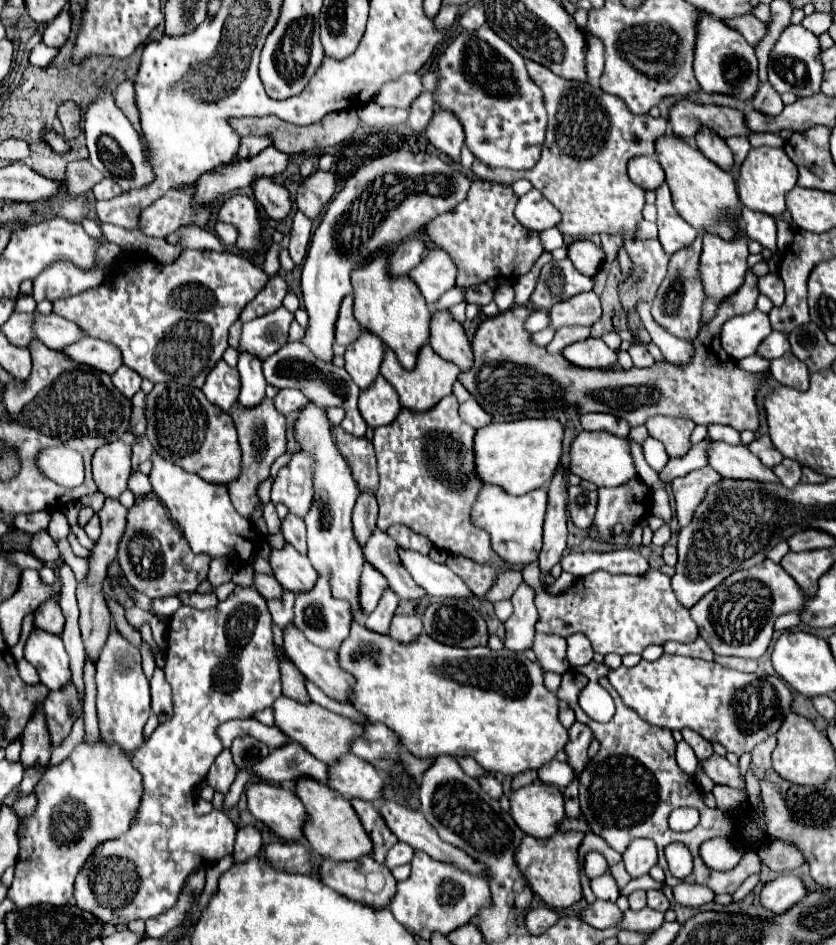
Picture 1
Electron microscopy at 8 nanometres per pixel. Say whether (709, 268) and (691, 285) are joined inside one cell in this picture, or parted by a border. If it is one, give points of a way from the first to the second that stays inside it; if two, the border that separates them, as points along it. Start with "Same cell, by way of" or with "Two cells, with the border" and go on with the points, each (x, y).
Two cells, with the border (702, 233), (703, 248), (698, 264), (699, 279), (701, 280), (705, 296), (700, 320), (702, 326)

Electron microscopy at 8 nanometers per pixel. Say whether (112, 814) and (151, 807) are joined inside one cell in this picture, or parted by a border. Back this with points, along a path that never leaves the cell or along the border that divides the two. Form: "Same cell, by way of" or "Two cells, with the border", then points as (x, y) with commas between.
Two cells, with the border (86, 862), (90, 854), (102, 842), (117, 838), (129, 830), (130, 822), (133, 821), (138, 808), (141, 806), (142, 775), (134, 768), (131, 756)

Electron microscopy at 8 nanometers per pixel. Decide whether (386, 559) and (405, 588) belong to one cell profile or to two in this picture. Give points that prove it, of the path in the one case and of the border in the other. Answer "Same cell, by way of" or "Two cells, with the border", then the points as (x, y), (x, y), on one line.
Same cell, by way of (395, 574)

